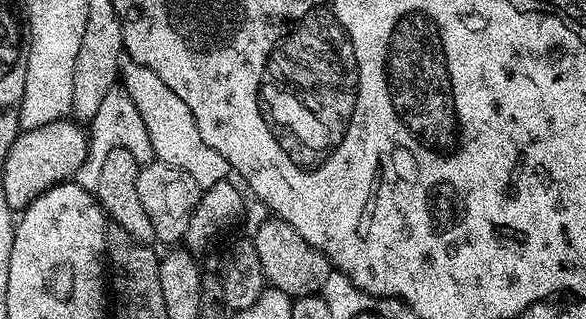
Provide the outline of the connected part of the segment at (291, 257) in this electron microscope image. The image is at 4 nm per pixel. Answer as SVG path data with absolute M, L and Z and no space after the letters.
M269 217L266 223L257 227L257 232L251 235L255 249L259 253L259 261L263 265L265 282L272 290L282 291L290 297L316 295L324 292L325 282L329 279L331 264L322 251L317 251L291 225L276 217Z

